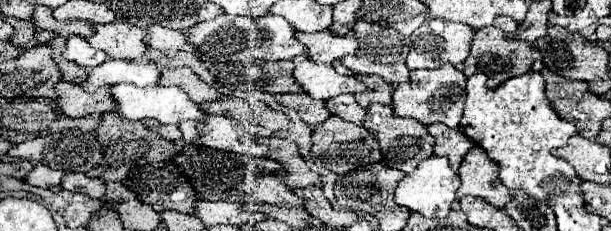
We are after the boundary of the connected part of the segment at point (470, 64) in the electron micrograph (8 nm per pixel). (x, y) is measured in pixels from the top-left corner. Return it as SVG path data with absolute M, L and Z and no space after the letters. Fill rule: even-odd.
M497 17L493 21L493 25L481 27L475 31L473 41L471 41L471 53L463 63L463 73L467 77L471 77L473 73L483 73L487 75L487 87L495 89L497 85L501 85L503 81L523 75L531 69L533 65L533 57L531 57L531 45L527 41L519 41L519 39L507 39L505 35L515 33L517 23L511 21L509 17Z

